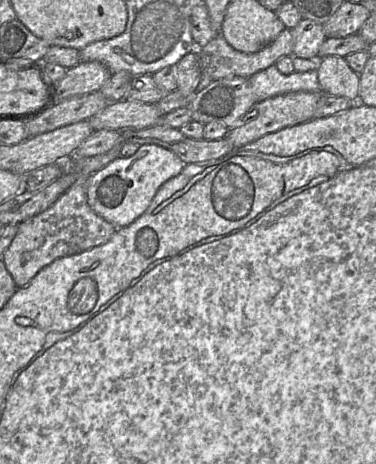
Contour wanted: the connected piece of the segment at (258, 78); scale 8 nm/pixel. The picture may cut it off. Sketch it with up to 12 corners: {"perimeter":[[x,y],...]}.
{"perimeter":[[275,65],[249,77],[258,102],[320,91],[316,71],[283,75]]}

